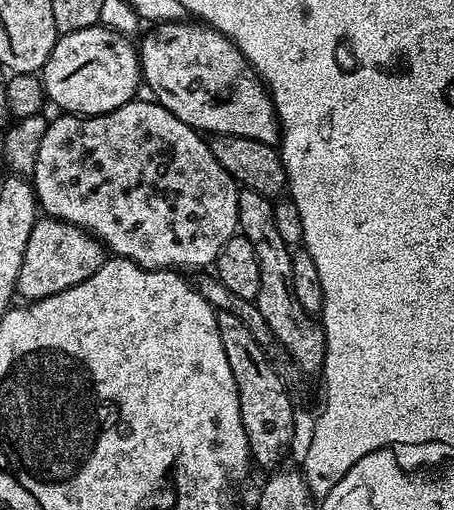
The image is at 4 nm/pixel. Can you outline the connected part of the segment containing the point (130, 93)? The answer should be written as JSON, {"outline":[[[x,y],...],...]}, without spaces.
{"outline":[[[99,23],[59,36],[52,55],[40,70],[45,100],[58,111],[78,117],[95,117],[111,113],[135,100],[134,93],[143,84],[139,50],[129,36],[117,33]]]}

